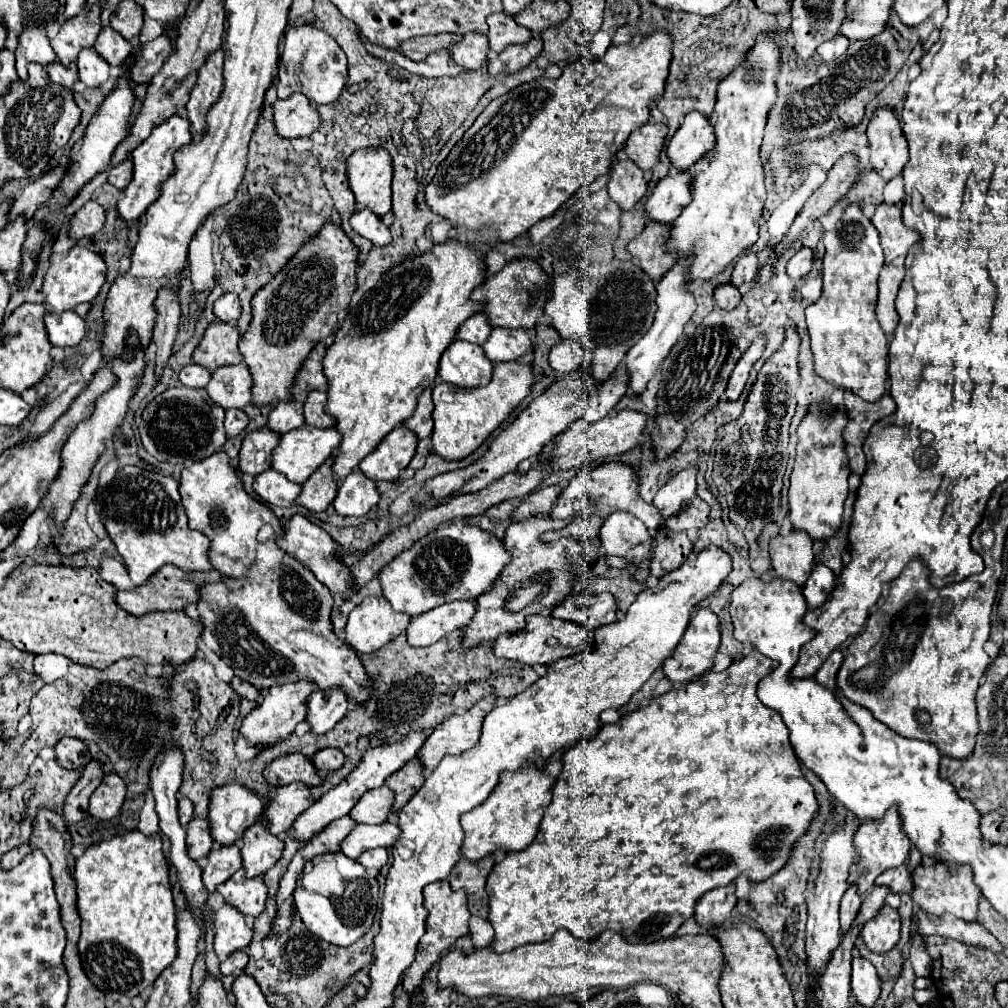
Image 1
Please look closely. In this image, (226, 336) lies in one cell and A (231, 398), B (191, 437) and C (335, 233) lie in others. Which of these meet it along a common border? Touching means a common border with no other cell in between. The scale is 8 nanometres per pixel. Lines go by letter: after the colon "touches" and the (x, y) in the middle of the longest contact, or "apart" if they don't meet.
A: touches (227, 365)
B: touches (202, 365)
C: touches (238, 348)

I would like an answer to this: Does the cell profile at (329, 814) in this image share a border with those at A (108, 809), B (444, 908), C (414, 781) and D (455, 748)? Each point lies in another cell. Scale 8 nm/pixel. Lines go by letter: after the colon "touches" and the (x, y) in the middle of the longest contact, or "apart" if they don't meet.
A: apart
B: apart
C: touches (398, 769)
D: touches (420, 747)

